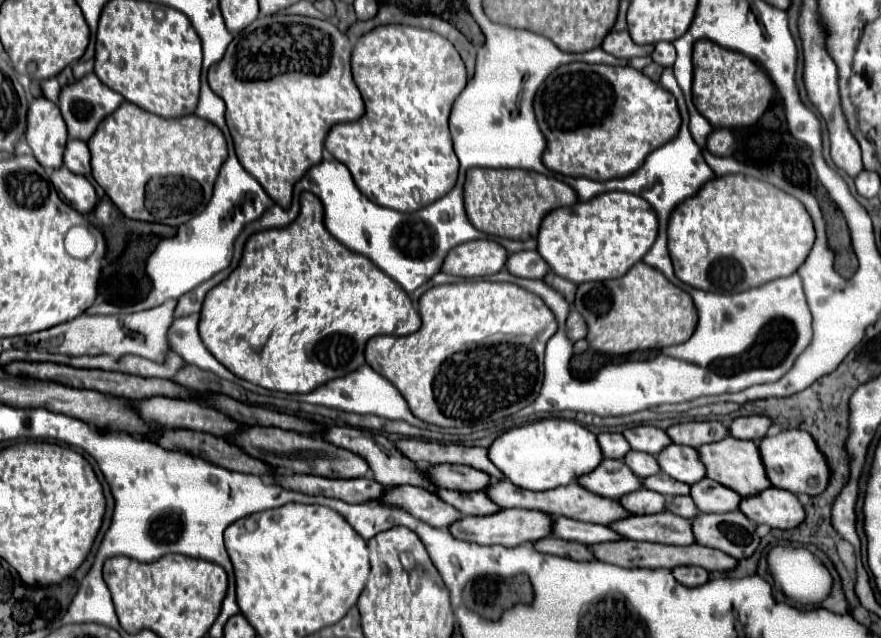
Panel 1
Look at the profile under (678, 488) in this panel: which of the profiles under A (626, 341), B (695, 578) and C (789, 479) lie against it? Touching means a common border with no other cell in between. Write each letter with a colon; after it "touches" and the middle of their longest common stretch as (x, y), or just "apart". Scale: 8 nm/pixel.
A: apart
B: apart
C: apart

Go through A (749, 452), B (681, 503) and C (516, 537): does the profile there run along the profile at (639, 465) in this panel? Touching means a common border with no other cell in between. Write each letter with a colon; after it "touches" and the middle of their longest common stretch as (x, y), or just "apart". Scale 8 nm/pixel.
A: apart
B: apart
C: apart

